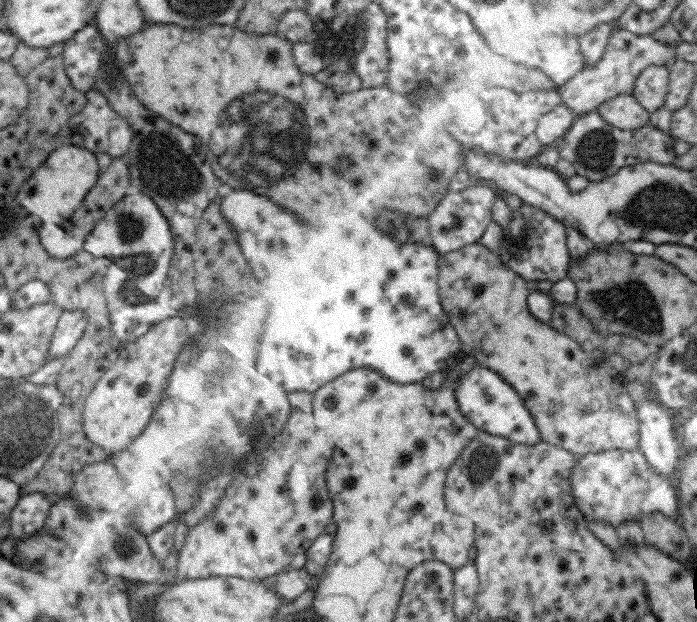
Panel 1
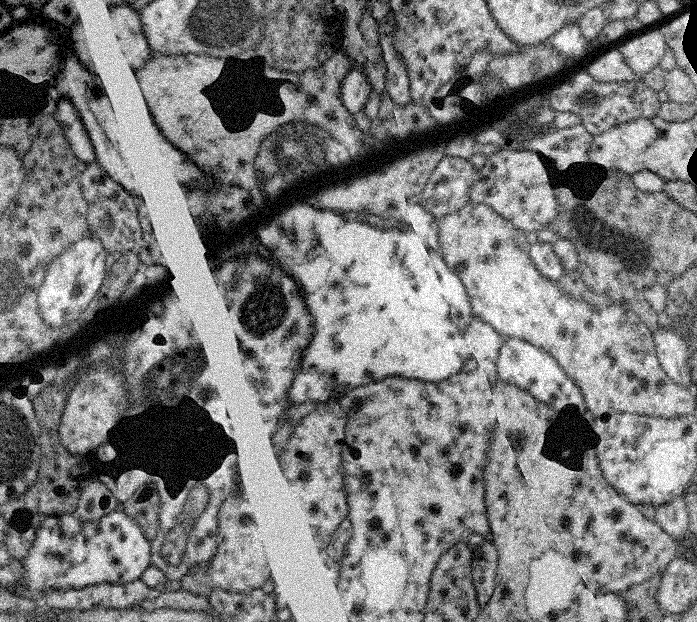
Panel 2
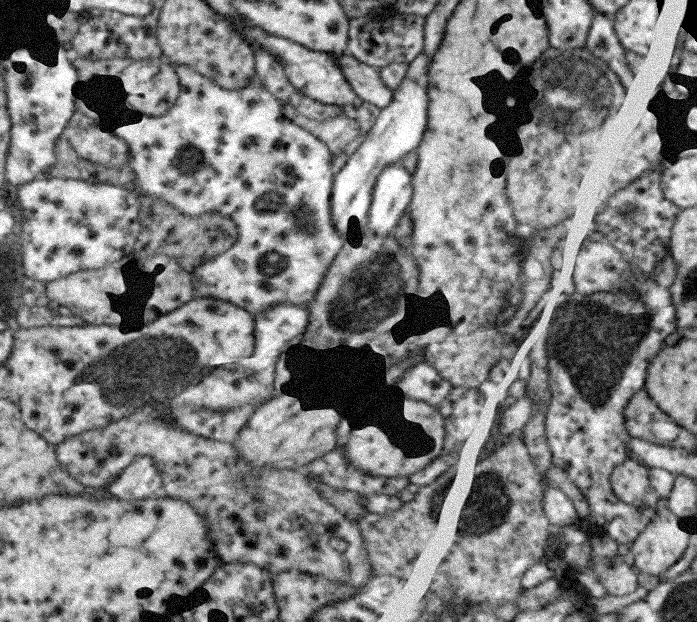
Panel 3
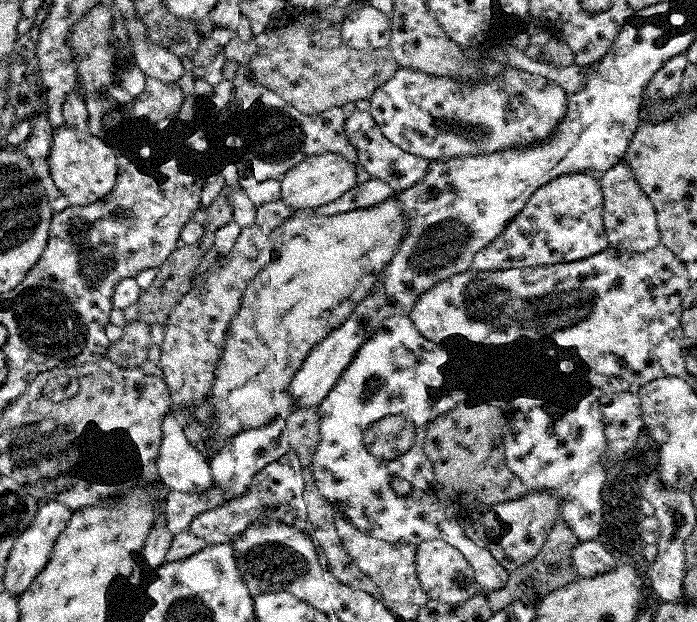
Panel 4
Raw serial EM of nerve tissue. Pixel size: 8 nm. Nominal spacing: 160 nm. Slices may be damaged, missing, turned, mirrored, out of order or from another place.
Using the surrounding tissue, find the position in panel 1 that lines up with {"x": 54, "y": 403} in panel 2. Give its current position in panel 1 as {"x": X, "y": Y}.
{"x": 80, "y": 393}

